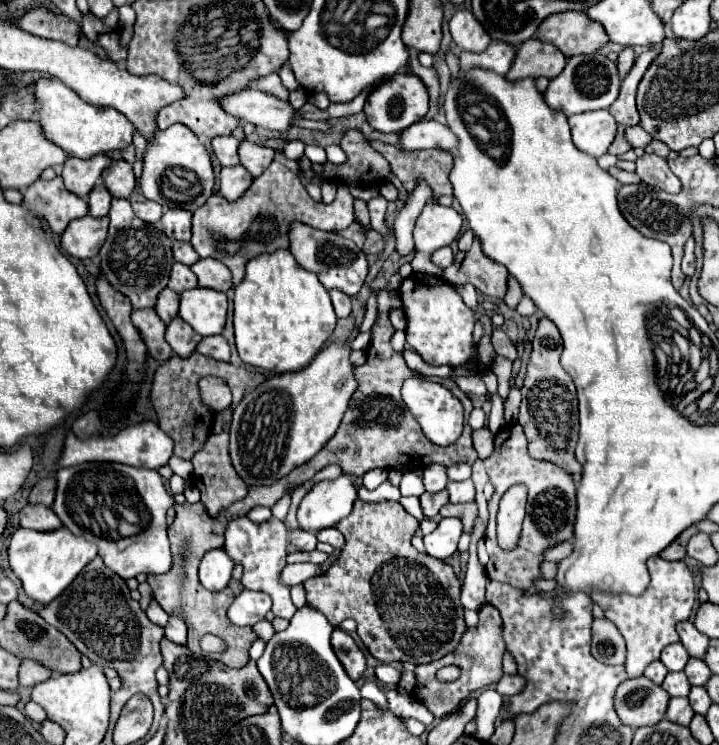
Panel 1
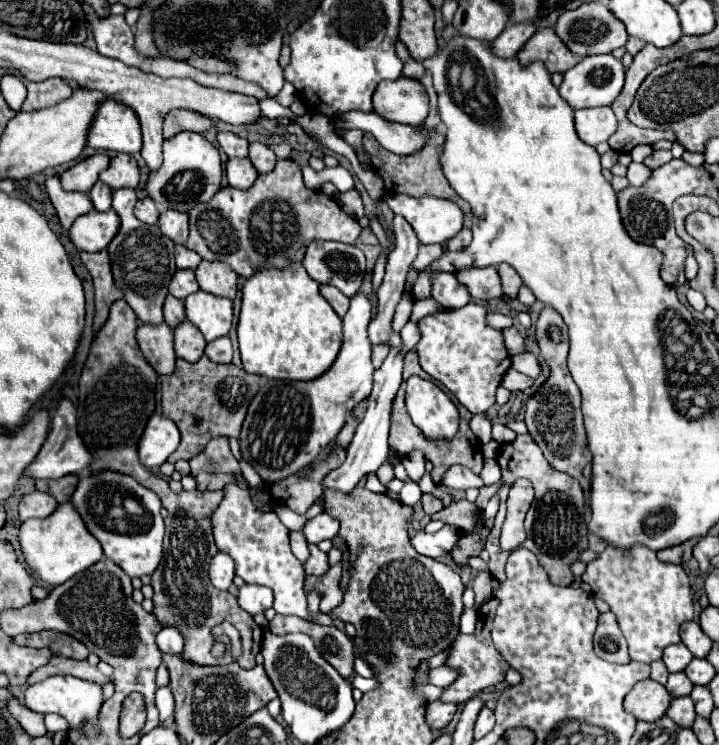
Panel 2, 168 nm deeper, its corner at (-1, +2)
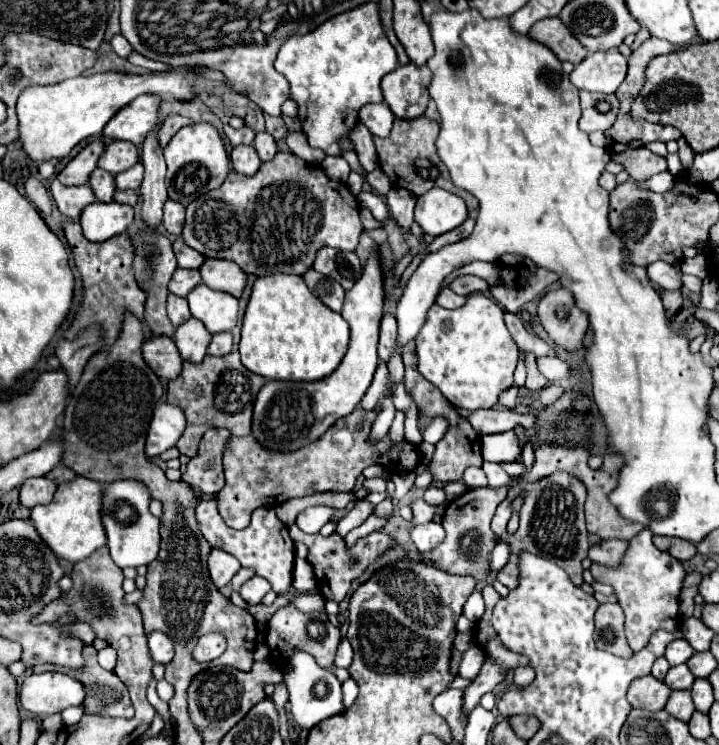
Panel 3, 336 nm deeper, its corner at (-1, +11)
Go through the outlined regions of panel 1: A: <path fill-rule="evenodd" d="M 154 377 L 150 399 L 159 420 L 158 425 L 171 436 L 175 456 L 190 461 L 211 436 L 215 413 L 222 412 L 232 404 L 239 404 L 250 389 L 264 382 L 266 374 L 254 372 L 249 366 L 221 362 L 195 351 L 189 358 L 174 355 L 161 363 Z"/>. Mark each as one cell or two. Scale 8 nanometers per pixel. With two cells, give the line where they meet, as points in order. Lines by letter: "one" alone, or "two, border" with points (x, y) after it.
A: two, border (232, 403), (226, 385), (215, 376), (205, 376), (199, 382), (200, 396), (215, 412)

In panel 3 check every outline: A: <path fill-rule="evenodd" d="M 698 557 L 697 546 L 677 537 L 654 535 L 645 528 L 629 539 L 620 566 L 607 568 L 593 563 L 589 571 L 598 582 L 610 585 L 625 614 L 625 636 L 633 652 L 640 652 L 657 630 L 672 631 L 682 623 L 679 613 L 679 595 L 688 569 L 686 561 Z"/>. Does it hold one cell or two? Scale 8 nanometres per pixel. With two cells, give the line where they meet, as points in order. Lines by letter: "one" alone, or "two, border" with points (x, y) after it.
A: two, border (654, 535), (652, 542), (656, 547), (668, 552), (684, 563)

